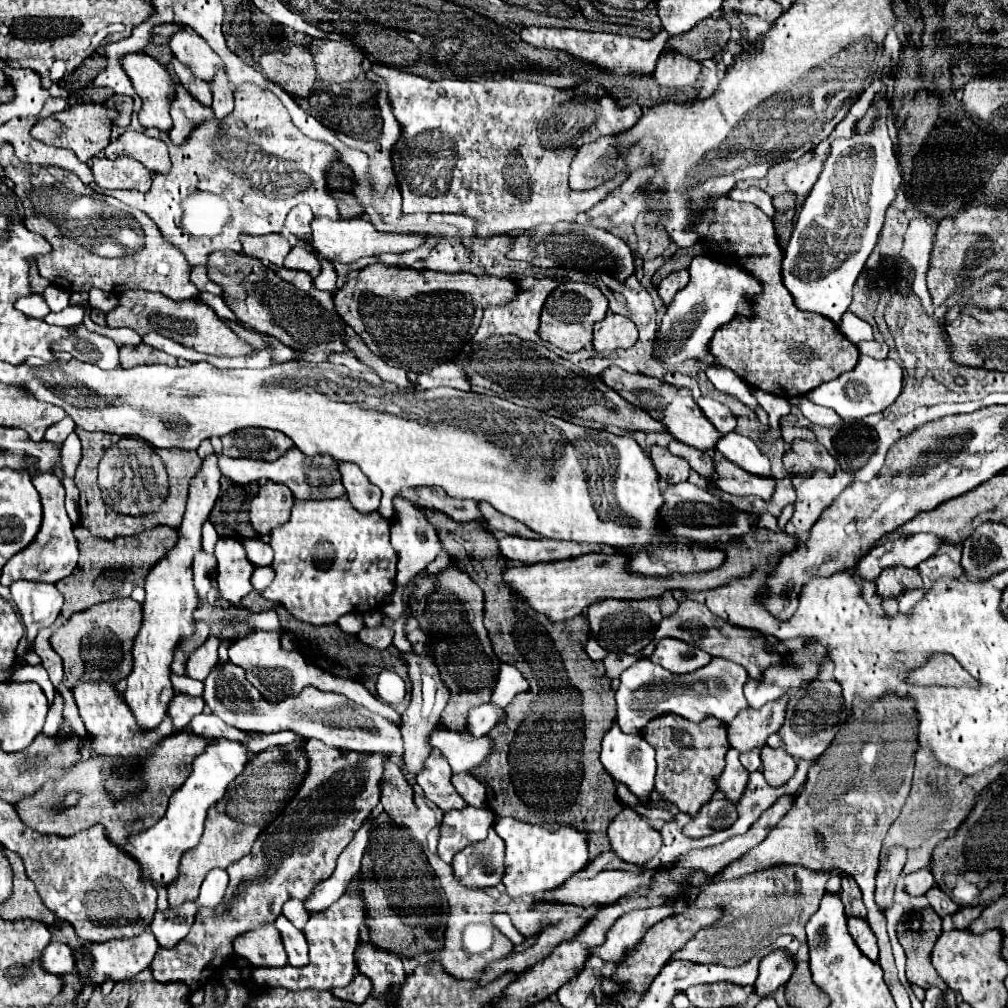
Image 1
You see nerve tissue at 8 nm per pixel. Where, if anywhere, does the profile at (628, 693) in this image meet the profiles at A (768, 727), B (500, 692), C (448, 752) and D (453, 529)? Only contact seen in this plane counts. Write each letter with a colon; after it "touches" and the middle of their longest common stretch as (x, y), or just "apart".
A: touches (737, 714)
B: apart
C: apart
D: touches (616, 706)

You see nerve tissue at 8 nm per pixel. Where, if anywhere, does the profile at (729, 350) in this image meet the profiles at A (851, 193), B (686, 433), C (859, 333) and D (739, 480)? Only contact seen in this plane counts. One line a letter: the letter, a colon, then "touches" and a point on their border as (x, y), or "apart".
A: touches (793, 296)
B: apart
C: touches (845, 336)
D: apart

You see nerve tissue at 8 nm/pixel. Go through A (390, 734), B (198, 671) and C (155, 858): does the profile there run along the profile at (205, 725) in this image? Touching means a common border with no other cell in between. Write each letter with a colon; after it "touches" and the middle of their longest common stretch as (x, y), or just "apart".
A: touches (227, 723)
B: apart
C: touches (226, 737)

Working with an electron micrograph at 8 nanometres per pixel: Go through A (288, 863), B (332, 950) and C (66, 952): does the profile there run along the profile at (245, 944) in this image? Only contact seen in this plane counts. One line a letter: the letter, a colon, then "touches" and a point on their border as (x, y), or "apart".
A: touches (245, 933)
B: touches (269, 966)
C: apart

